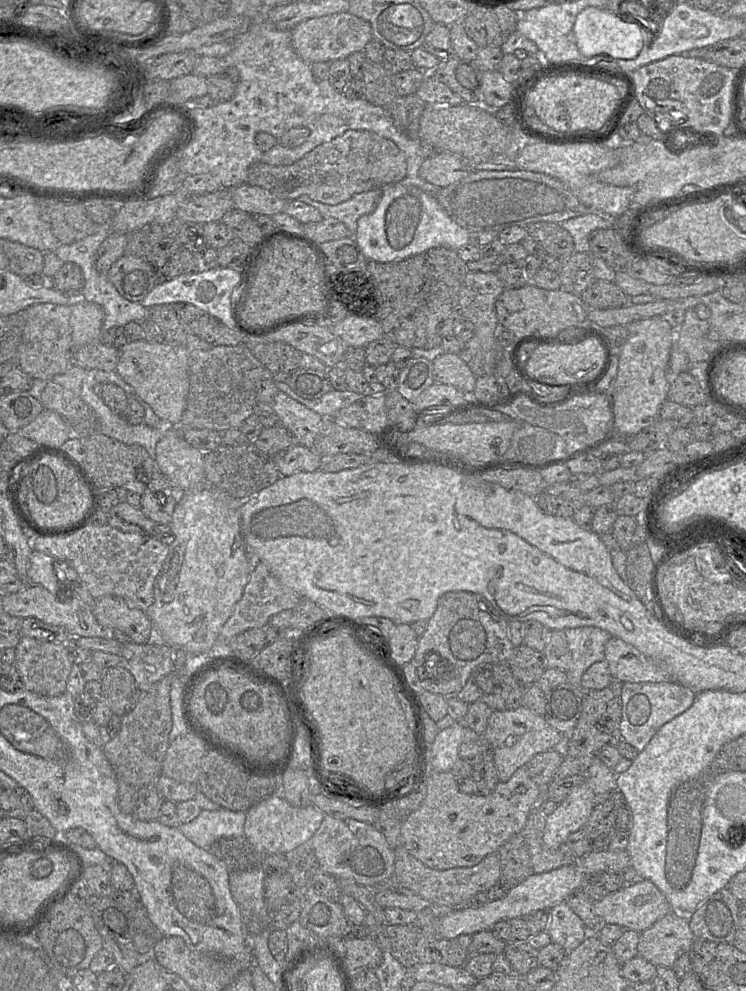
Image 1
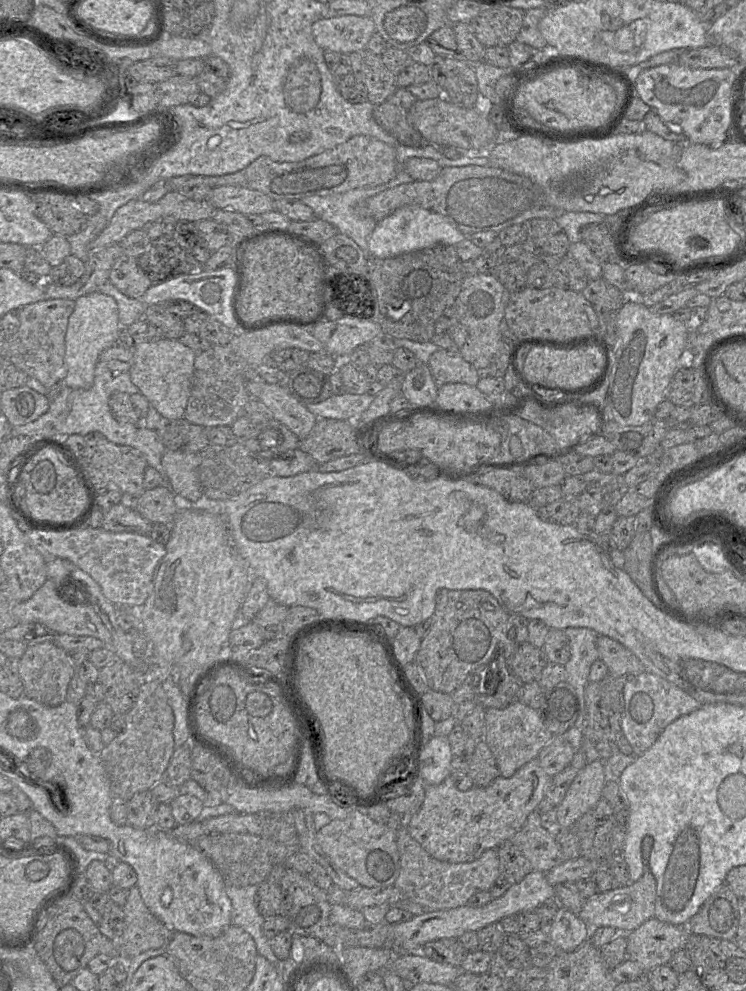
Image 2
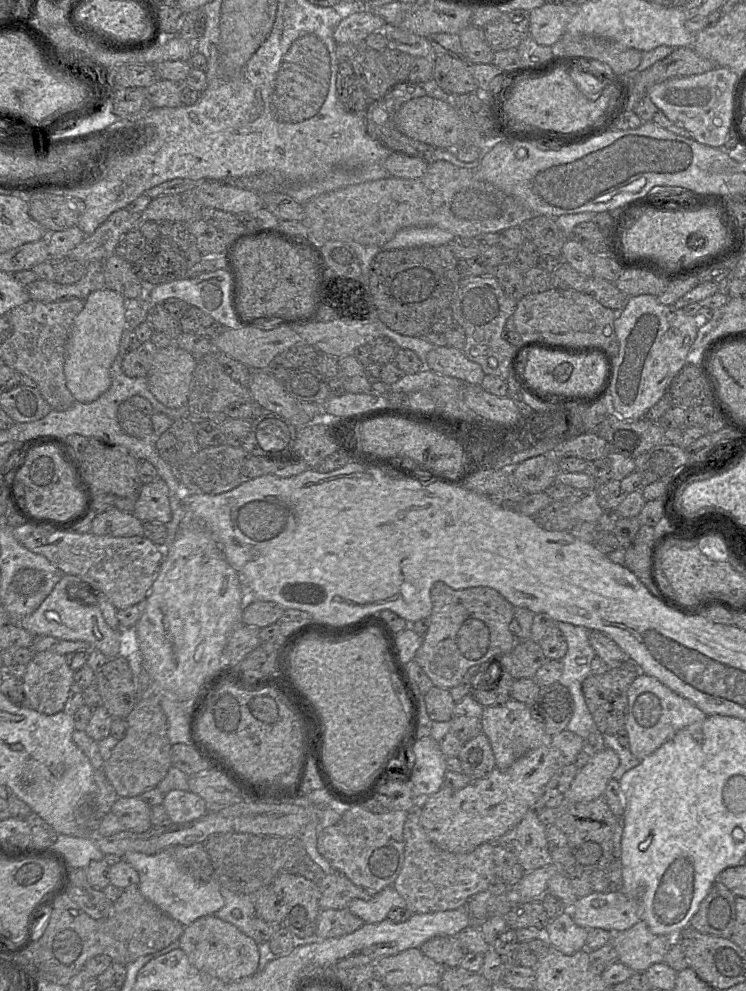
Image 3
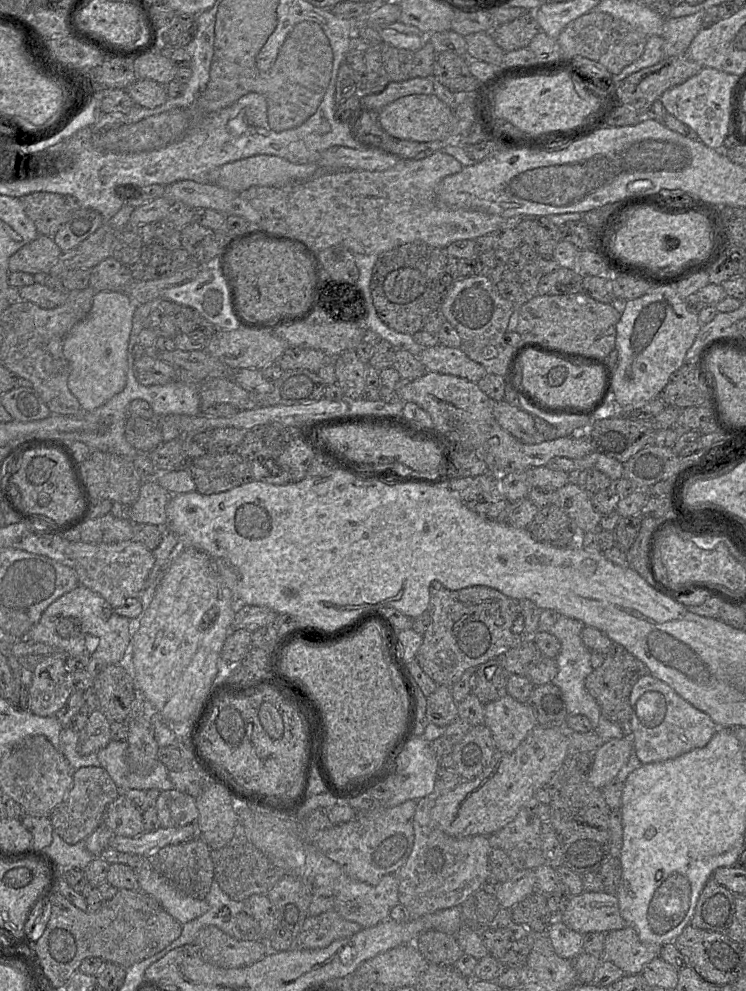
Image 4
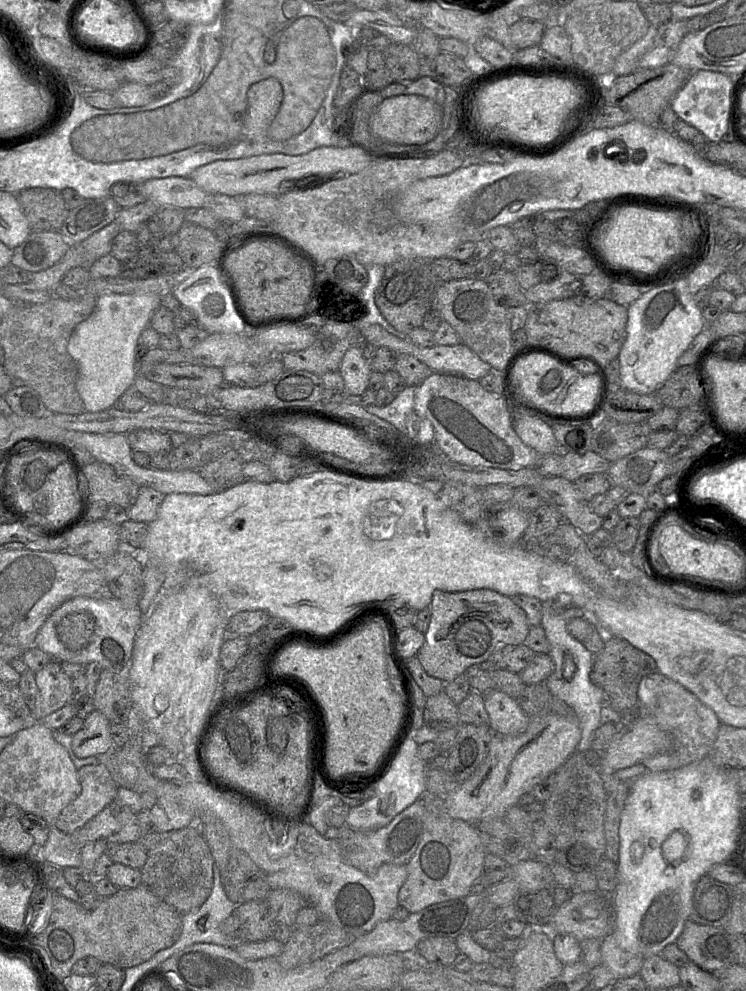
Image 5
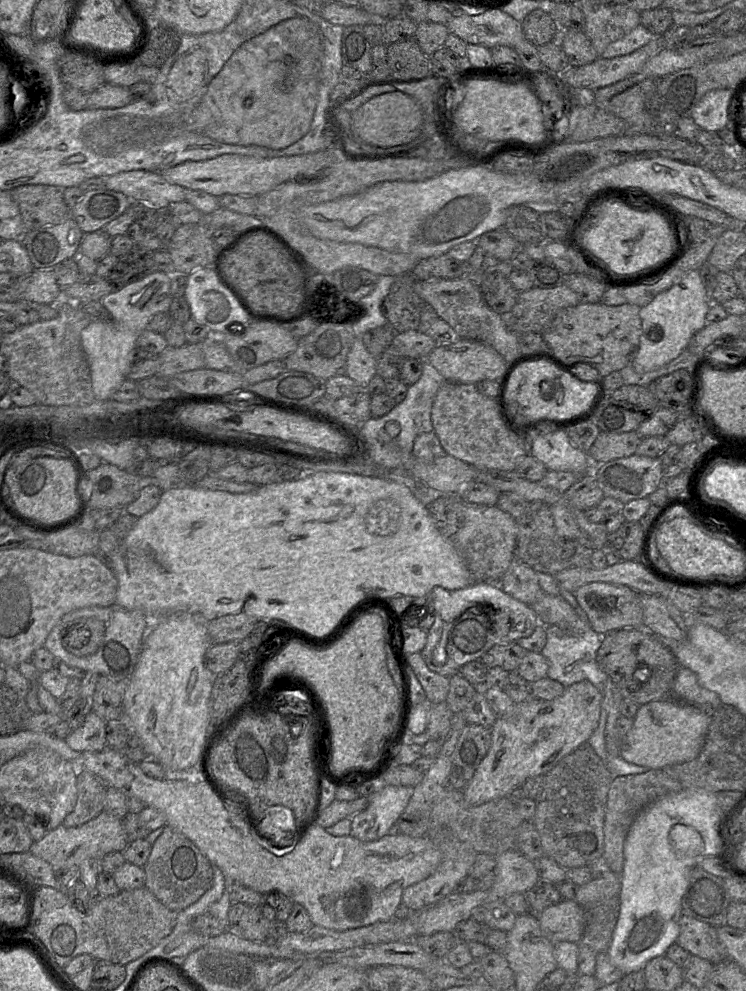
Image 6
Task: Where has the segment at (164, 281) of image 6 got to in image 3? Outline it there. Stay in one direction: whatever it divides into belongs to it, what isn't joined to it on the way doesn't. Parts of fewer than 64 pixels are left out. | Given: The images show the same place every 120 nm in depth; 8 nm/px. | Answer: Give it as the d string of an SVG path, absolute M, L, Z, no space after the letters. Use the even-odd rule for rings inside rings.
M104 287L85 298L82 311L74 319L65 349L64 375L66 387L76 402L93 402L110 387L111 366L125 329L126 304L122 295Z

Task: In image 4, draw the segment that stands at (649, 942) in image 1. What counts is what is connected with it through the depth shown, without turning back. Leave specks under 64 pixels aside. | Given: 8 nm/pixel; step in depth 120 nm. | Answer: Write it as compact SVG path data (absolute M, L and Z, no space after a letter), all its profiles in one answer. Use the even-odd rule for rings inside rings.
M632 927L605 934L603 959L611 961L625 975L641 974L644 966L659 956L659 945L644 943Z

